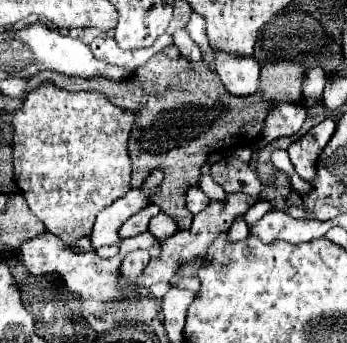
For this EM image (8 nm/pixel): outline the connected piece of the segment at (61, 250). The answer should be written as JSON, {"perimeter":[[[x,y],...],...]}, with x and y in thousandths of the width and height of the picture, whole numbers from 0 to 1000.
{"perimeter":[[[124,676],[112,688],[95,688],[95,694],[72,700],[55,717],[49,758],[101,805],[141,799],[141,793],[170,799],[187,816],[193,845],[228,869],[239,910],[262,915],[262,910],[291,910],[291,898],[308,898],[314,886],[372,880],[372,869],[354,863],[354,845],[349,845],[349,828],[343,828],[349,764],[378,729],[401,729],[401,723],[418,723],[418,717],[424,717],[424,729],[435,729],[447,717],[447,706],[452,700],[429,676],[412,676],[412,682],[395,682],[383,694],[360,694],[349,706],[349,735],[337,746],[291,752],[280,735],[251,735],[251,741],[205,735],[205,723],[187,717],[187,706],[170,688],[159,688],[147,676]]]}

